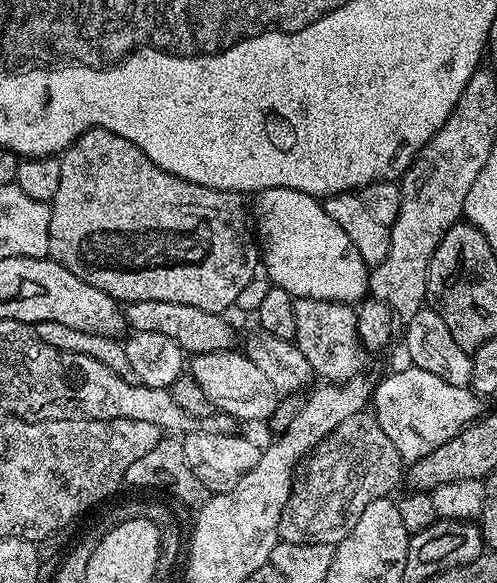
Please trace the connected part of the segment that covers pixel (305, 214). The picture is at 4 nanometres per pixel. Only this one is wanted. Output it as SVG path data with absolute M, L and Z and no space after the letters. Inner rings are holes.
M266 189L253 199L250 209L262 248L264 273L273 286L286 289L296 299L334 300L349 305L367 296L368 265L315 196L294 189Z

